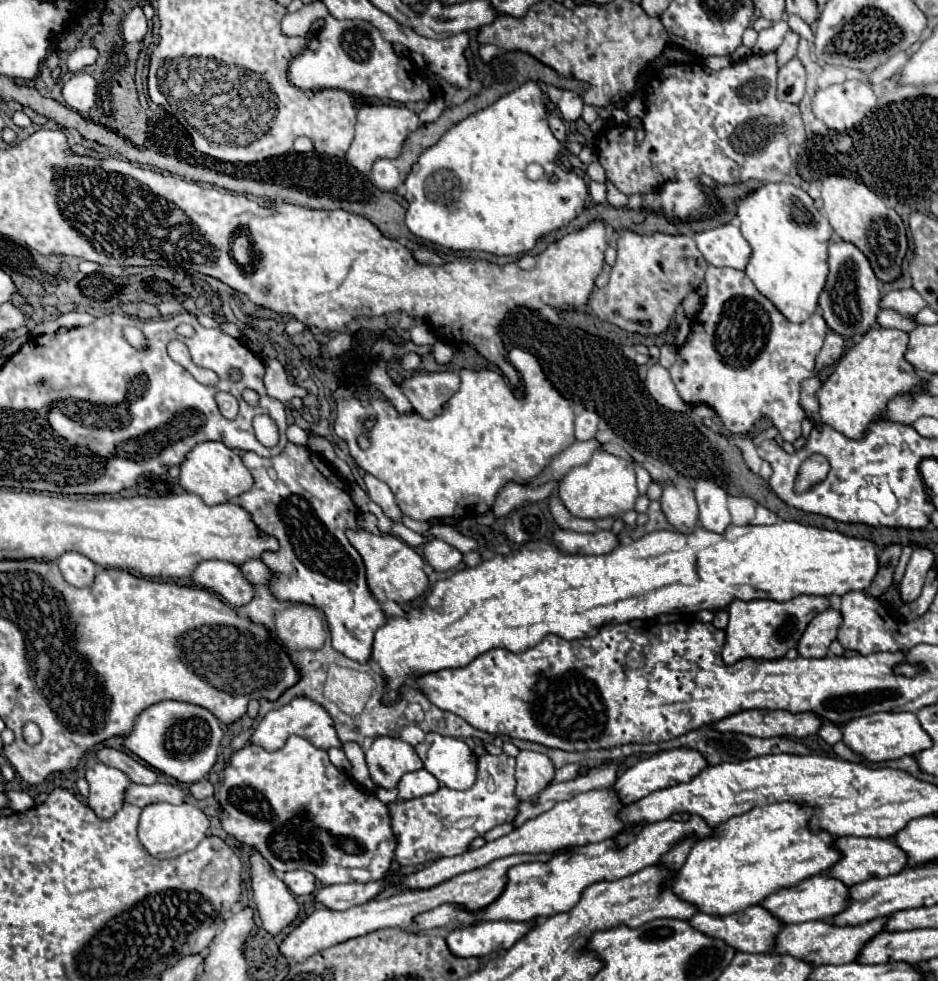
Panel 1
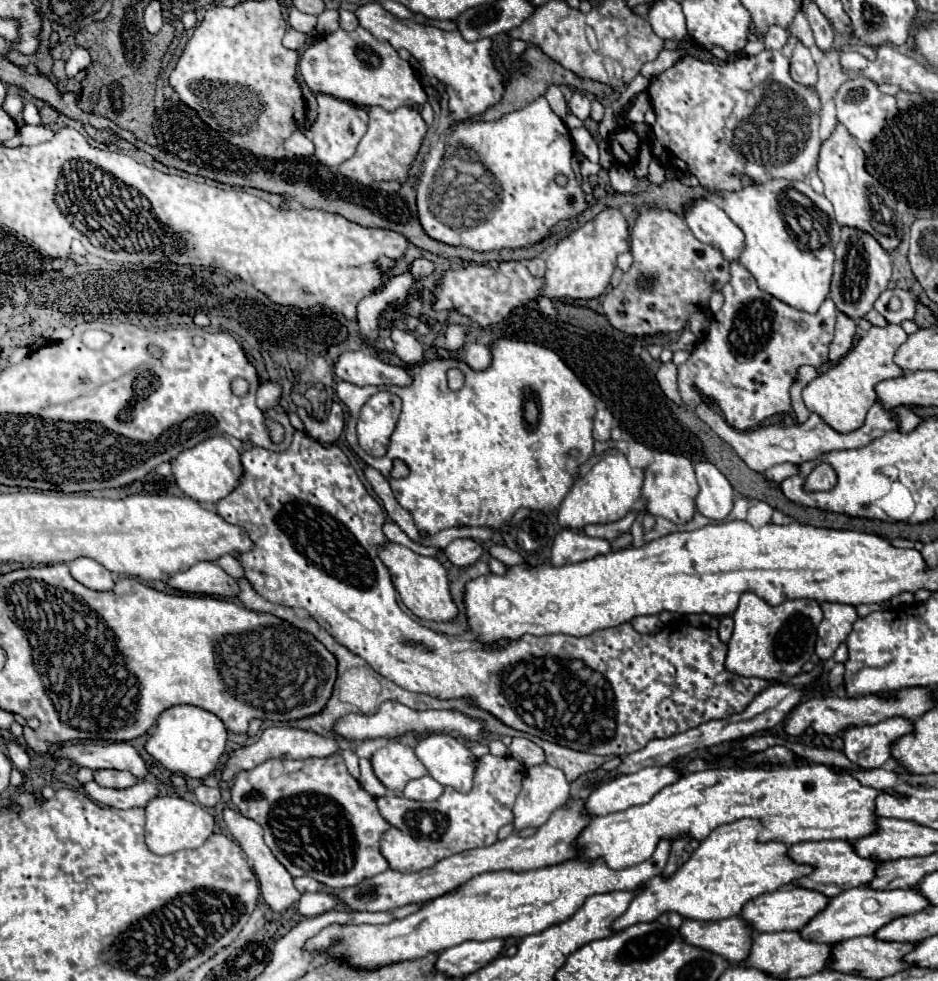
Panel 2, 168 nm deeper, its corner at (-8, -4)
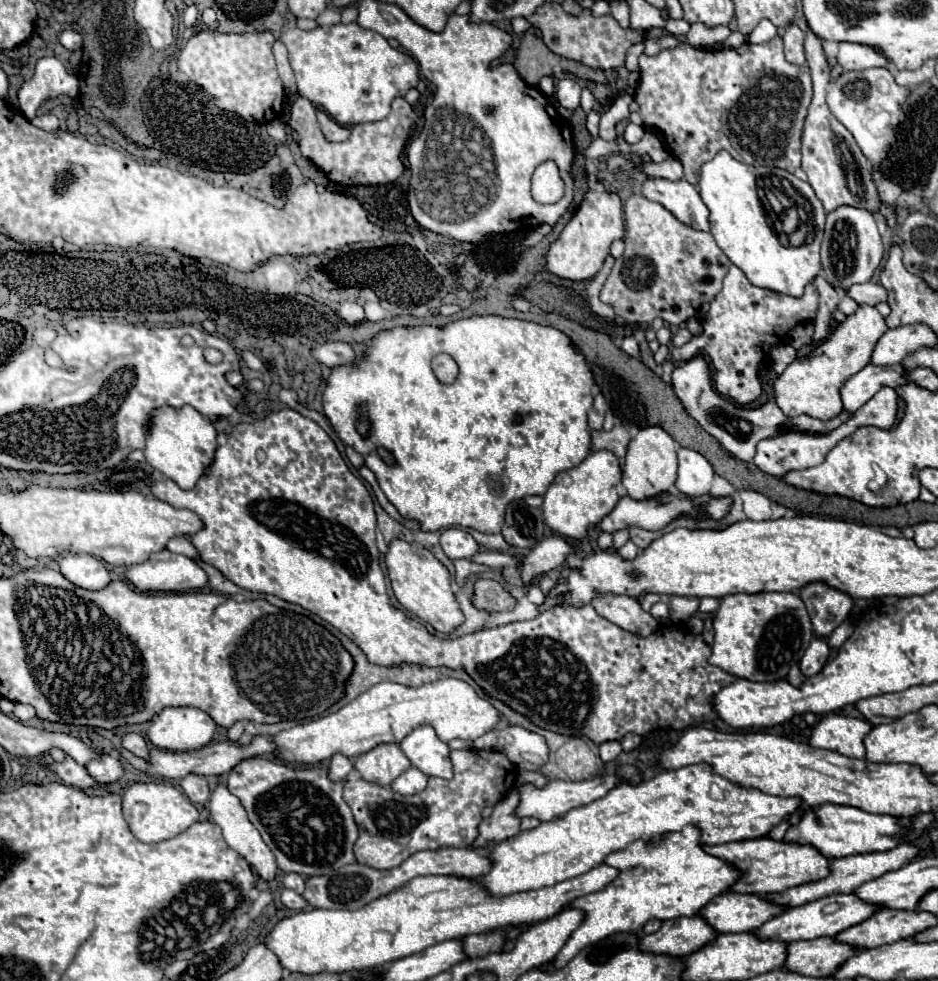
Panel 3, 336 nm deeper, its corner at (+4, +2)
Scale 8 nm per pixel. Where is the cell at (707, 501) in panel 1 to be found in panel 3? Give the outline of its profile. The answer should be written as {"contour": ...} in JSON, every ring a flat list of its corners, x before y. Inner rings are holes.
{"contour":[[688,447,678,449,676,487,682,493,686,493,690,497,708,495,712,479,714,479,714,471,704,455,700,455,698,451,688,449]]}

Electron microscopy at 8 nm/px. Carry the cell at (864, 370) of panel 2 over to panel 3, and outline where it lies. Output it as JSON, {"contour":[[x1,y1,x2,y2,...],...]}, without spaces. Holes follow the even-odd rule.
{"contour":[[860,305,854,315,848,315,844,323,838,323,830,337,826,337,808,357,792,361,782,375,774,381,774,401,786,417,810,415,820,421,828,421,842,413,842,401,838,399,838,387,870,363,870,351,874,343,888,331,884,317,876,307]]}

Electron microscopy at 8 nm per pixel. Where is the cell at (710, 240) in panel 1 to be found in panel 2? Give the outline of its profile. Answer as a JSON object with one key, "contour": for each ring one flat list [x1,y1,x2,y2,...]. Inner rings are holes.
{"contour":[[698,199,684,215,694,237,722,253,726,261,738,261,744,249,744,233,726,211,710,199]]}

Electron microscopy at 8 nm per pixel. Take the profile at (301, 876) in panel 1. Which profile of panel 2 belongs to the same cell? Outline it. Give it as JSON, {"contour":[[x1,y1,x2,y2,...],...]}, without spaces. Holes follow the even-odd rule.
{"contour":[[298,877,298,879,294,879,294,887,300,893,308,893,308,891,318,891,320,883,316,879,312,879,312,877]]}

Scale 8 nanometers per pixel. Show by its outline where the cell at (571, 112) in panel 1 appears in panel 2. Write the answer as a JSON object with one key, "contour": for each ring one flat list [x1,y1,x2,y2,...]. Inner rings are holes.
{"contour":[[574,93,572,99,568,101,570,113,574,113,578,119,588,119,590,117,590,99,584,93]]}

